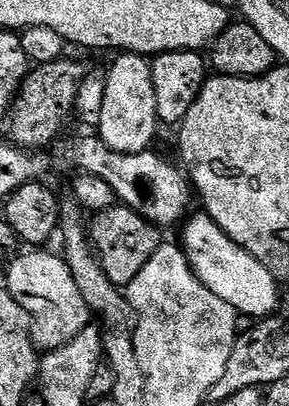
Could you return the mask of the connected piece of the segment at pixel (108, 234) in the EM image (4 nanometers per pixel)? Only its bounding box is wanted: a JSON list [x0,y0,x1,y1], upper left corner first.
[88,206,164,286]

